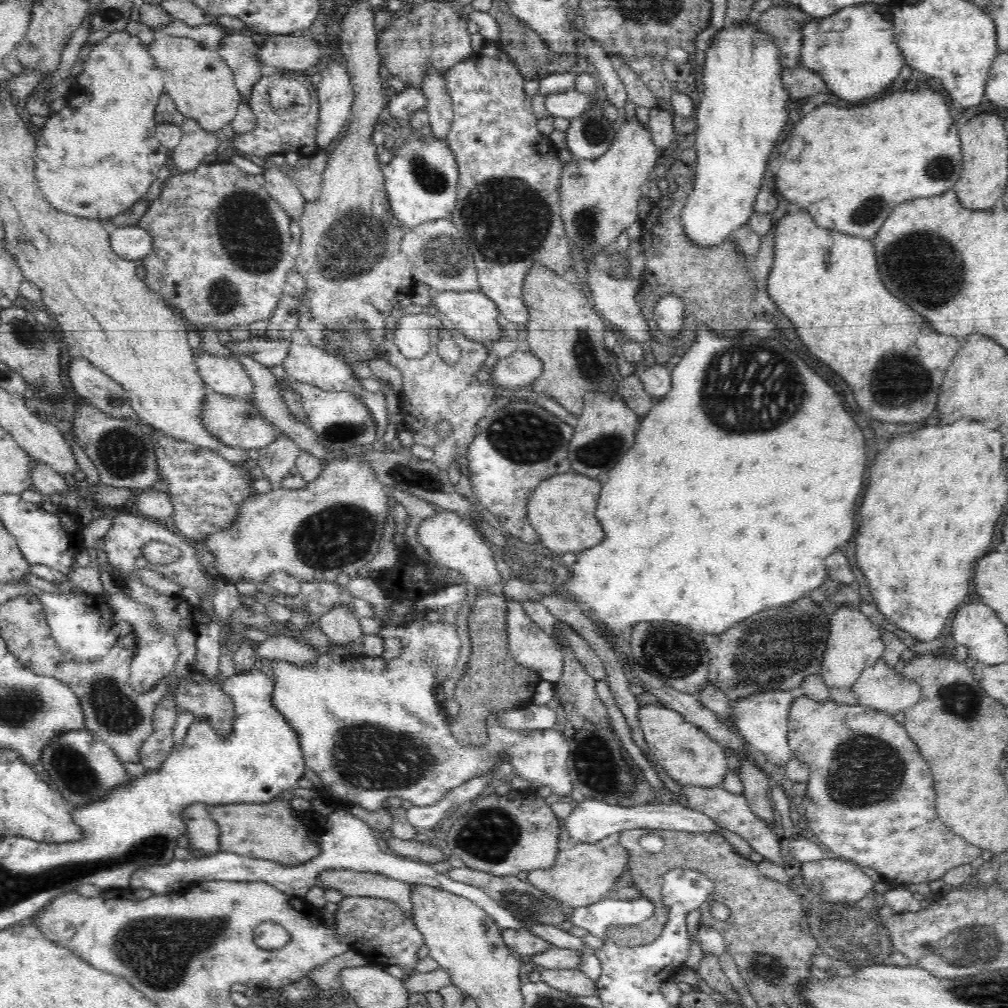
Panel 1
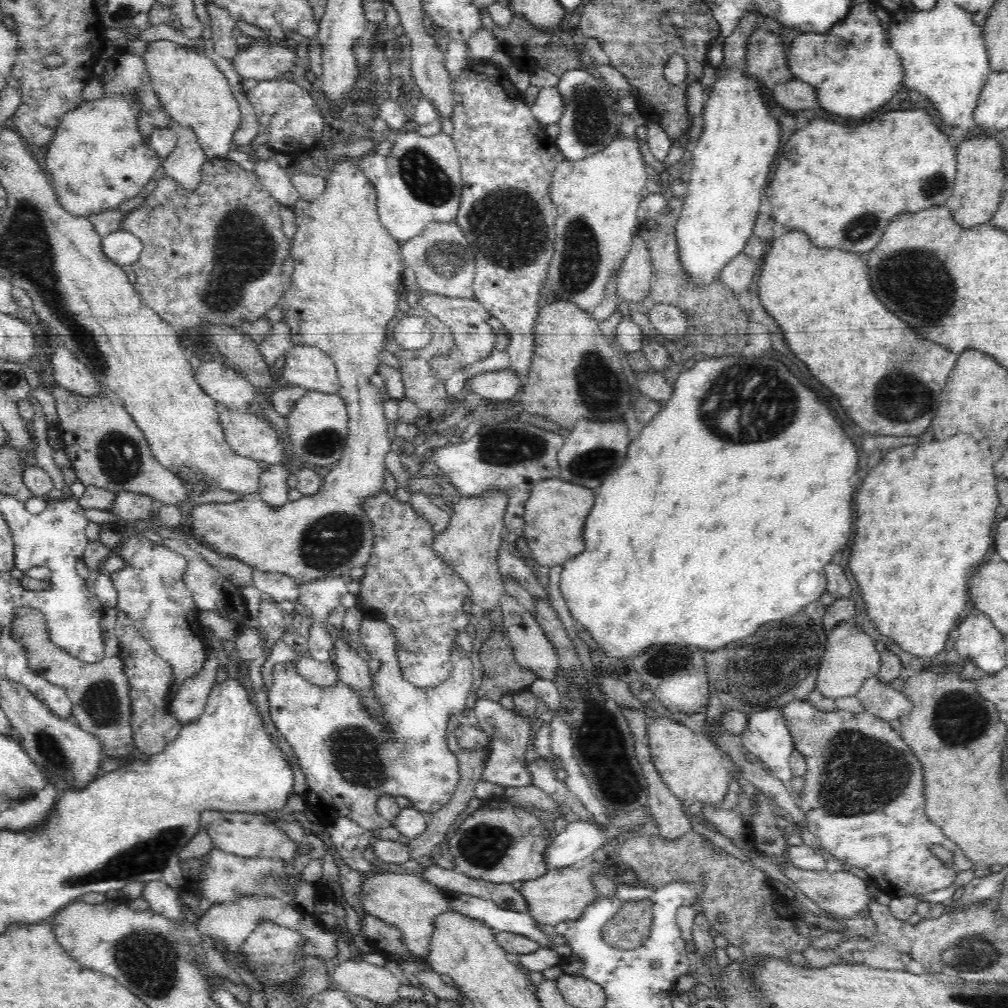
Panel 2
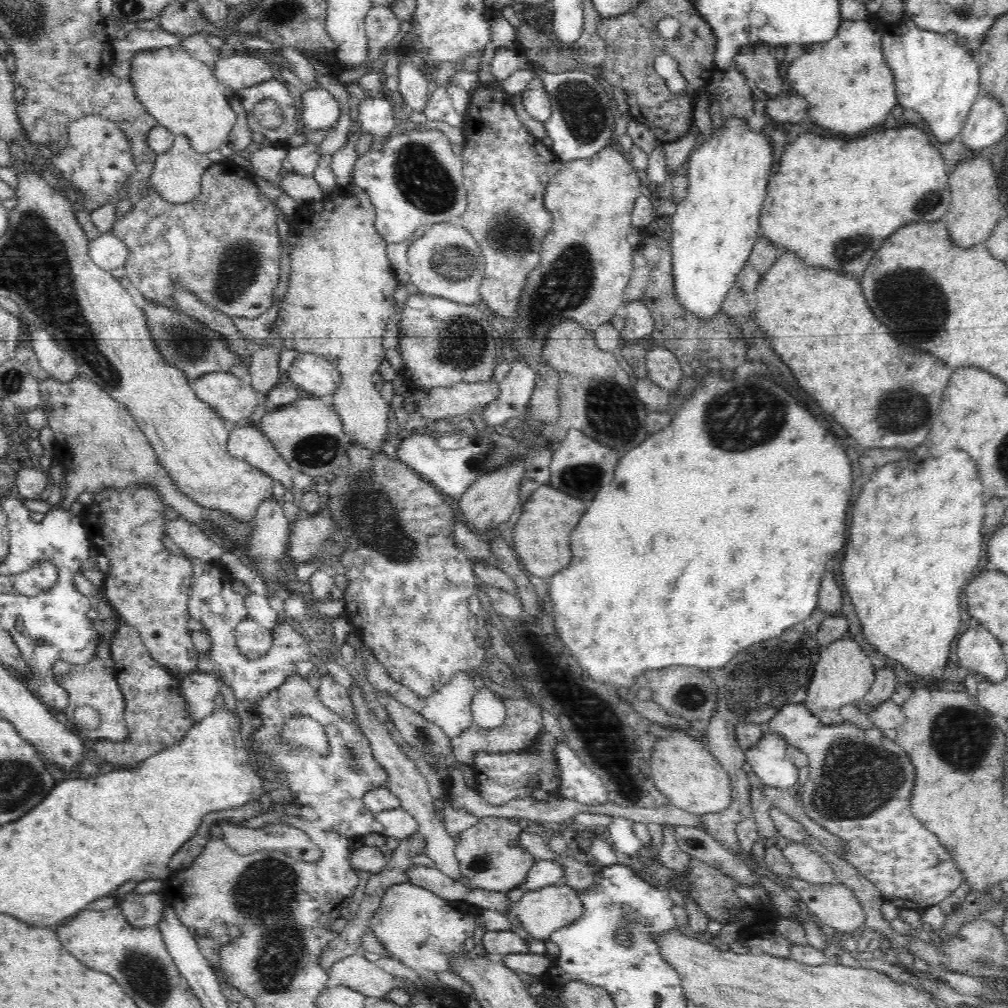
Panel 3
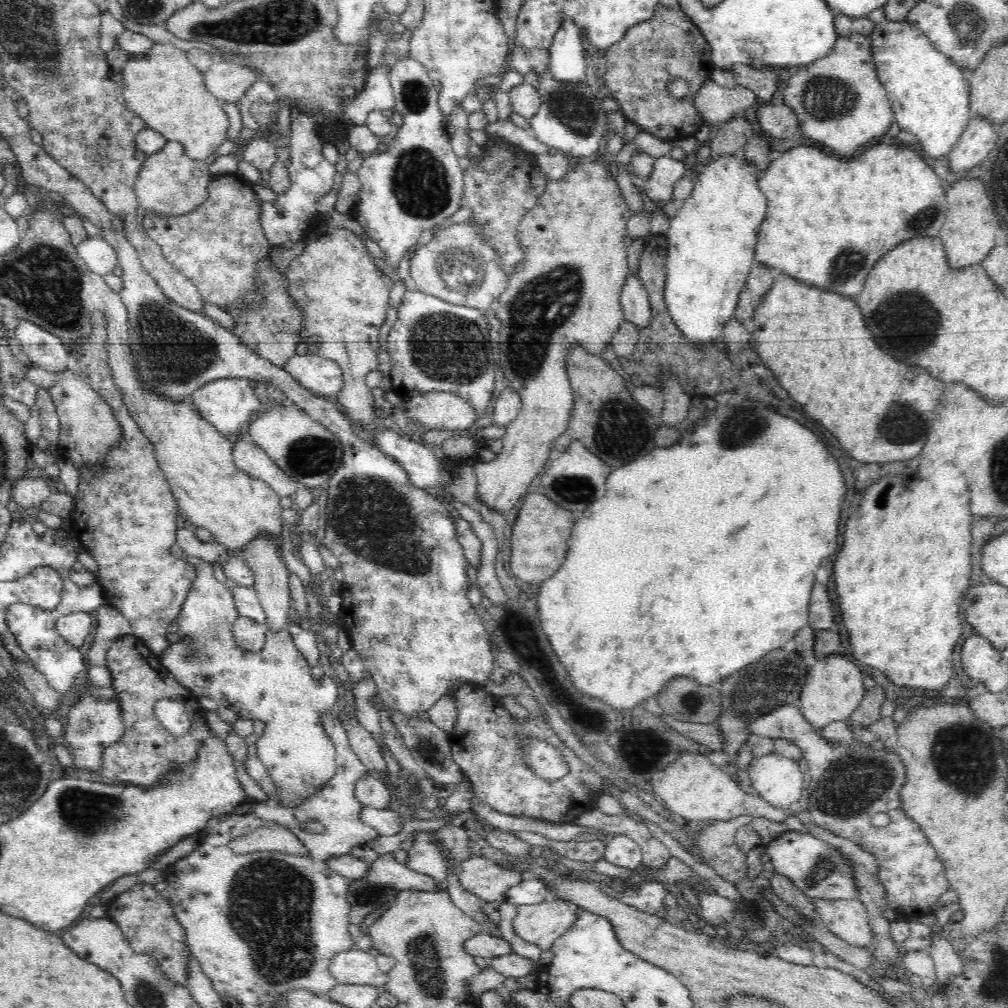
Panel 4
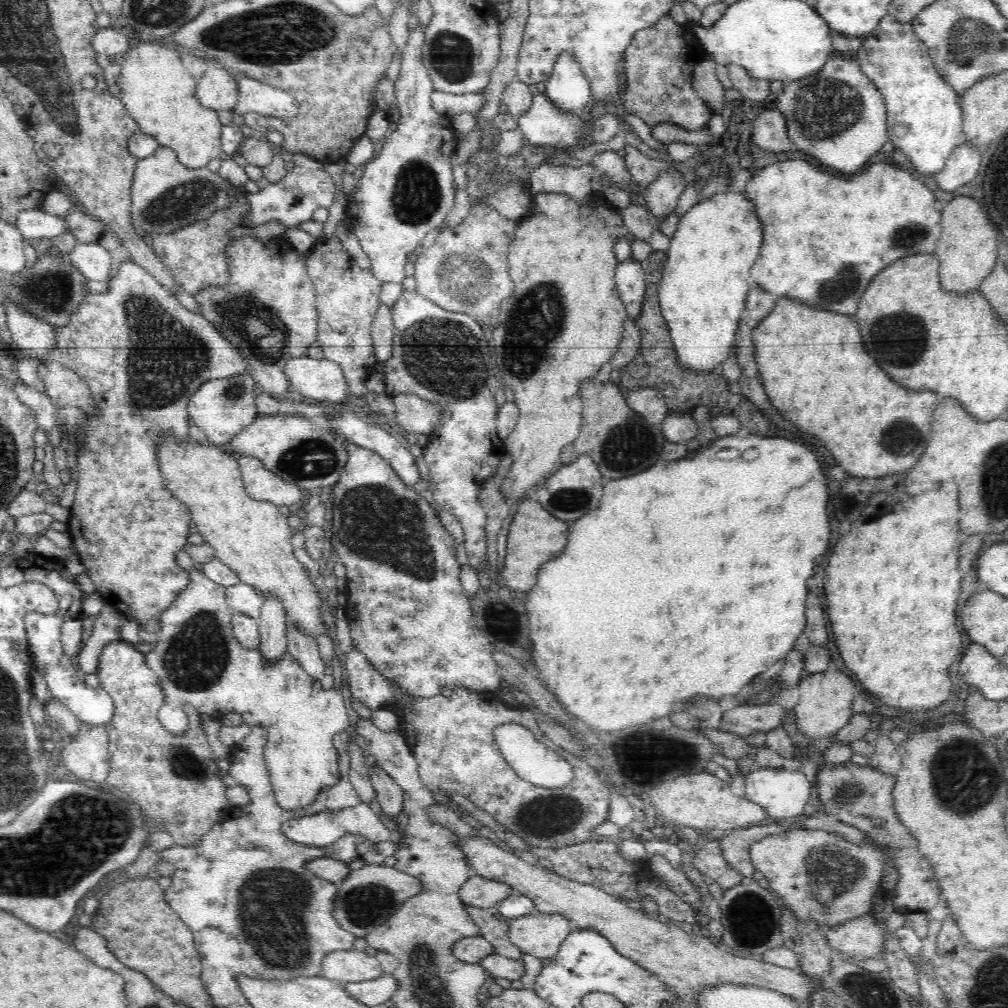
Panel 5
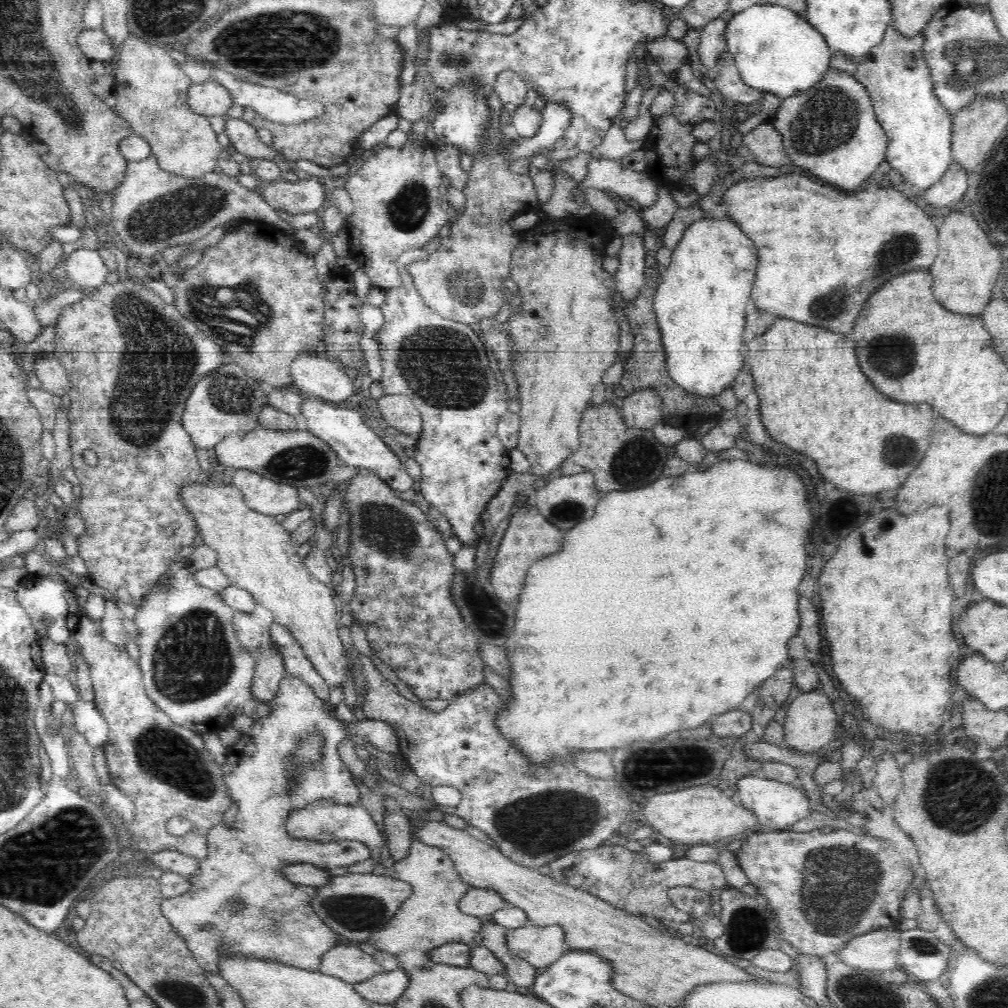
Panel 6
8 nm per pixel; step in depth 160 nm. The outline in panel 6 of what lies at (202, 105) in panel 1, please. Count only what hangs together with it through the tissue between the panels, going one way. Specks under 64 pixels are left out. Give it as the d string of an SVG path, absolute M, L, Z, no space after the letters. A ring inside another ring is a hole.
M131 35L124 40L117 54L120 56L112 74L116 111L128 122L134 133L148 141L151 154L157 158L160 168L186 178L199 178L206 172L212 172L218 160L225 156L224 147L219 143L218 134L214 132L208 117L194 112L187 105L187 90L193 82L181 69L181 65L170 57L166 46L154 45Z

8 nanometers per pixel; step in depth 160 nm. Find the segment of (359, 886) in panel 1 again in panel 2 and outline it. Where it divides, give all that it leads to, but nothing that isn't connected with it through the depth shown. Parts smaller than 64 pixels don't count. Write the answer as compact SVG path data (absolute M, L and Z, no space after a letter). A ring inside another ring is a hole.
M403 870L395 874L364 876L361 901L367 914L371 914L402 933L402 943L412 957L426 962L430 954L431 941L435 932L434 918L454 910L445 892L431 883L426 883L419 872Z

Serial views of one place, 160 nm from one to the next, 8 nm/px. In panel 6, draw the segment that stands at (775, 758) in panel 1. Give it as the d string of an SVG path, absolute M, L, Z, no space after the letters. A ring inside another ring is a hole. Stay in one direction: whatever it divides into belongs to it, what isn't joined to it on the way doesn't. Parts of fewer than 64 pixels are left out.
M743 776L736 787L740 803L751 810L758 819L760 826L765 826L765 830L784 831L786 826L797 823L805 816L808 816L813 809L810 808L810 802L805 795L802 786L784 784L782 781L770 780L769 778L761 779L756 776Z

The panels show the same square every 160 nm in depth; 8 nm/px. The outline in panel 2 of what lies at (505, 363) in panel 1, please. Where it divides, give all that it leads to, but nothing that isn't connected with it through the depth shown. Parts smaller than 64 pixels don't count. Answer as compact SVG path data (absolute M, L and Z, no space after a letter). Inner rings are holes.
M494 370L477 374L466 381L465 386L471 394L478 394L488 404L508 402L519 395L522 388L522 379L510 370Z

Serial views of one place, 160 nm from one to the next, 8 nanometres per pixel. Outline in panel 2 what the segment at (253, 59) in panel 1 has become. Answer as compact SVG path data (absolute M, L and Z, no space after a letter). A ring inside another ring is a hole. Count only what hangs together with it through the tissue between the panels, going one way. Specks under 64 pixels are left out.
M206 3L205 6L210 16L214 51L221 58L231 60L242 50L237 45L236 20L233 20L228 11L214 3Z

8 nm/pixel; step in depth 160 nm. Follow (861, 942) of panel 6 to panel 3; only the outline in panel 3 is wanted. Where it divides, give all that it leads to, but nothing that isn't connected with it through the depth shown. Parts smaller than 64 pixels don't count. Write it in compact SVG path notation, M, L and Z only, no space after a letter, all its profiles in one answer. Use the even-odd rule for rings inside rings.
M795 877L787 883L789 890L819 924L836 929L839 936L864 927L864 910L852 890L844 884L811 884Z

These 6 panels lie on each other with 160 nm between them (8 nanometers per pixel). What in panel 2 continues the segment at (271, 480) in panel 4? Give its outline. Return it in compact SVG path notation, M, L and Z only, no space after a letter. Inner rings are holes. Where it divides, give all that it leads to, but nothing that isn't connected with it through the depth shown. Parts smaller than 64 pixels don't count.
M220 408L219 418L226 443L234 453L269 465L284 462L278 434L262 415Z

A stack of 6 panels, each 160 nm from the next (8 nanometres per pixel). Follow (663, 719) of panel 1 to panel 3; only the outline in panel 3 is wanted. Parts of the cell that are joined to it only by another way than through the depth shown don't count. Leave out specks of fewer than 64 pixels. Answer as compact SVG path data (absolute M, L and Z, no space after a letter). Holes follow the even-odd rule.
M672 731L669 737L654 744L650 769L651 779L658 792L667 796L668 802L686 812L702 816L720 812L728 808L732 800L734 790L730 774L702 742L684 731Z

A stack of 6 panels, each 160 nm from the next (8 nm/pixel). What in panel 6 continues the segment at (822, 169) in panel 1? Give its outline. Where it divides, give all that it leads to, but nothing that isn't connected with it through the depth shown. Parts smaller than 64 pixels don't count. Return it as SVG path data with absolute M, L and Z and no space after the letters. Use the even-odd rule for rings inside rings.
M790 173L790 176L740 181L725 193L721 204L726 206L727 216L754 240L758 250L758 272L750 298L754 306L760 312L838 334L852 332L862 304L882 288L882 284L912 270L930 270L939 253L938 229L932 217L893 186L844 194L820 186L808 176Z

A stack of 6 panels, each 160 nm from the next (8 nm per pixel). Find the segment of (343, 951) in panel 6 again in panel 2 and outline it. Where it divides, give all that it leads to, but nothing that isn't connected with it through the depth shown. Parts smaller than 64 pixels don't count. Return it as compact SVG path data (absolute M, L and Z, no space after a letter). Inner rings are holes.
M348 959L339 963L331 974L344 993L359 995L386 1007L400 1002L398 989L402 984L387 967Z

